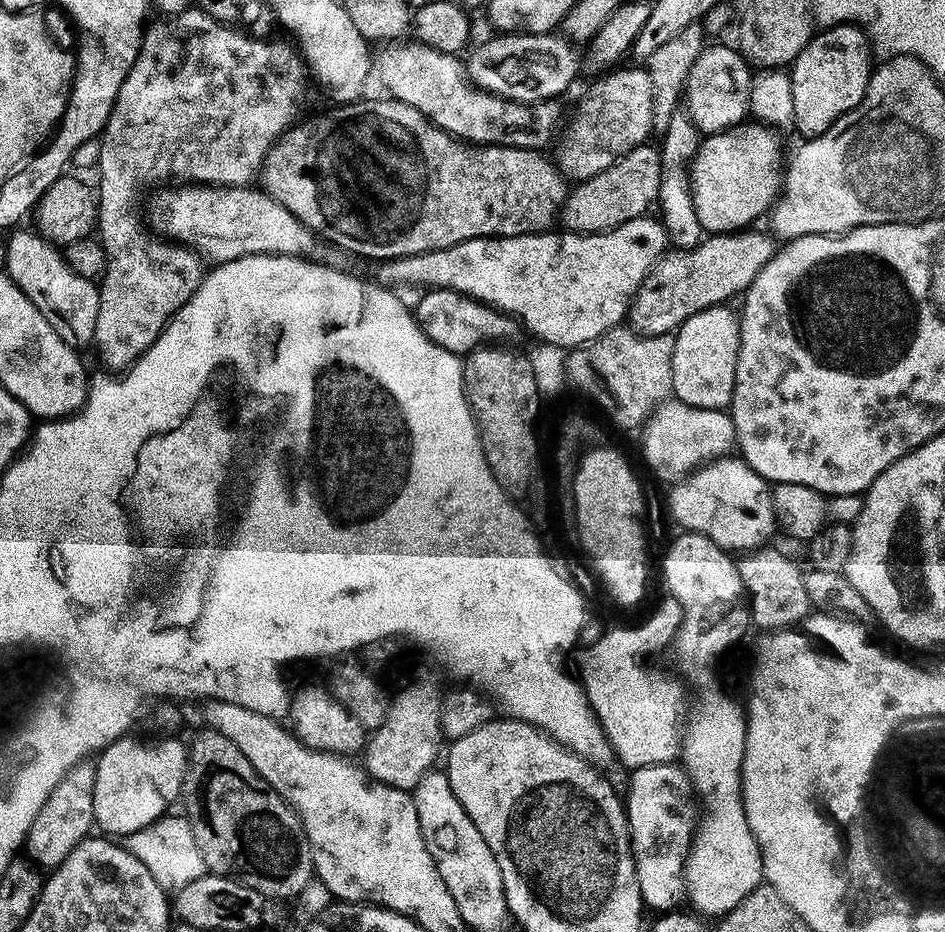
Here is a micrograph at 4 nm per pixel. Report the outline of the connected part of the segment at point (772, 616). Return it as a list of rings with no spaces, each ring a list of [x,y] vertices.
[[[765,546],[754,552],[743,553],[736,560],[736,573],[740,575],[748,597],[751,623],[767,630],[792,630],[809,619],[813,607],[806,594],[802,568],[786,553],[772,547]]]

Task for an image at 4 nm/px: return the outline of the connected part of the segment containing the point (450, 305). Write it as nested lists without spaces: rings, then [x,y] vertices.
[[[434,288],[423,293],[424,296],[414,304],[416,323],[431,338],[432,343],[442,346],[448,352],[467,354],[481,346],[500,346],[512,342],[516,336],[518,324],[506,312],[499,312],[489,304],[473,300],[470,296],[461,296],[449,288]]]

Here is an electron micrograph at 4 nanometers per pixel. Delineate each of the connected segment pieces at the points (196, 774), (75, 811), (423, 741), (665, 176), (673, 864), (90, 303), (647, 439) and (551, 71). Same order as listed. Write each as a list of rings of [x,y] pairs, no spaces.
[[[203,730],[187,745],[188,769],[184,772],[182,789],[183,811],[192,826],[194,840],[202,854],[207,871],[214,875],[227,876],[242,887],[250,887],[272,902],[291,901],[302,886],[313,883],[312,849],[304,839],[304,830],[296,812],[270,785],[250,766],[246,754],[222,734]]]
[[[95,763],[75,764],[64,775],[62,782],[58,782],[58,786],[54,786],[54,790],[50,790],[50,798],[46,798],[46,802],[42,802],[42,810],[38,810],[38,818],[34,818],[28,831],[26,841],[28,854],[26,856],[33,865],[44,870],[57,868],[66,858],[66,854],[70,854],[70,850],[74,850],[74,846],[78,846],[78,842],[88,839],[96,824],[94,818],[95,773]]]
[[[420,680],[402,689],[390,700],[388,717],[367,737],[362,749],[362,767],[377,784],[388,784],[411,793],[426,773],[433,771],[436,755],[441,755],[442,714],[445,693],[432,680]]]
[[[676,110],[669,118],[666,130],[662,134],[664,140],[658,144],[660,154],[660,185],[656,195],[656,204],[660,213],[658,219],[664,228],[664,235],[669,241],[672,240],[677,249],[692,250],[699,245],[702,237],[705,235],[704,227],[698,222],[698,214],[694,210],[692,201],[692,189],[689,181],[686,179],[686,169],[690,161],[700,146],[702,133],[698,131],[689,120],[687,112]]]
[[[679,763],[638,768],[631,776],[626,795],[626,817],[640,897],[654,913],[669,913],[686,896],[684,863],[692,845],[692,835],[696,833],[698,800]]]
[[[13,231],[8,236],[8,277],[22,289],[26,298],[30,298],[30,302],[34,302],[38,310],[42,310],[50,326],[58,330],[67,344],[91,345],[94,322],[98,318],[99,287],[93,281],[74,274],[57,245],[48,243],[35,231],[20,231]]]
[[[669,398],[657,404],[649,413],[642,425],[640,448],[644,451],[644,460],[652,467],[652,472],[660,480],[675,482],[683,480],[688,473],[693,472],[699,465],[707,464],[709,460],[729,455],[733,451],[736,431],[732,425],[732,417],[727,411],[719,408],[699,408],[686,402]]]
[[[496,34],[493,40],[473,47],[466,56],[466,75],[477,88],[501,96],[503,100],[517,100],[519,104],[533,106],[552,102],[572,84],[572,78],[582,60],[576,57],[577,50],[571,40],[560,34]]]

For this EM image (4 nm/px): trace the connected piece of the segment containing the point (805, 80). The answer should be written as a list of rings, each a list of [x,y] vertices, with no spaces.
[[[837,24],[813,35],[788,70],[794,111],[791,123],[801,137],[811,139],[824,133],[838,117],[861,103],[872,73],[870,58],[868,36],[855,24]]]

